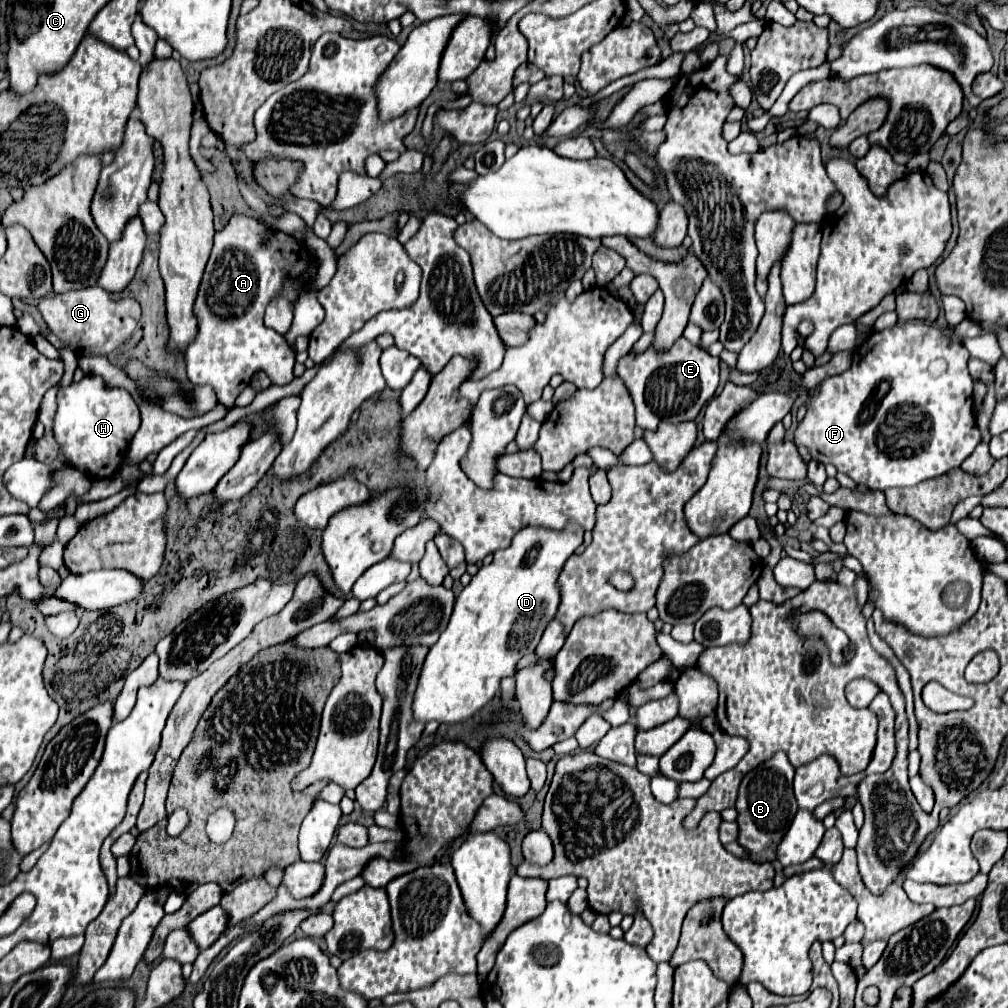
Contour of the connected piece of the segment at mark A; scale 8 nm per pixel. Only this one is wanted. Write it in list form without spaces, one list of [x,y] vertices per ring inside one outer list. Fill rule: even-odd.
[[[232,215],[232,219],[226,223],[222,231],[216,233],[214,237],[214,249],[210,255],[210,261],[206,265],[200,291],[196,297],[194,313],[198,317],[198,337],[194,343],[186,349],[186,373],[188,379],[194,385],[212,385],[216,389],[216,395],[220,395],[220,403],[232,407],[238,393],[250,383],[252,375],[256,371],[264,371],[272,383],[276,385],[286,385],[294,379],[294,363],[296,363],[296,353],[294,353],[294,339],[298,335],[310,335],[316,325],[322,323],[324,319],[324,307],[318,303],[318,293],[316,289],[316,277],[318,277],[318,267],[306,249],[304,243],[292,243],[290,235],[284,231],[272,231],[268,225],[264,225],[260,219],[250,219],[246,215]],[[298,281],[298,299],[296,299],[296,317],[290,330],[282,339],[280,333],[268,329],[264,325],[264,309],[268,301],[272,301],[278,293],[282,293],[286,283]]]

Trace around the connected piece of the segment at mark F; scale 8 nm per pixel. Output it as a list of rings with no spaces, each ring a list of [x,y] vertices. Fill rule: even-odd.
[[[922,321],[916,323],[898,323],[892,329],[884,329],[884,331],[874,331],[870,335],[870,339],[856,351],[854,349],[854,357],[852,357],[852,367],[840,375],[834,377],[826,377],[820,385],[816,385],[808,395],[808,409],[804,419],[798,423],[796,433],[794,433],[794,443],[798,447],[806,447],[814,457],[818,457],[818,461],[832,463],[840,473],[846,473],[848,477],[852,477],[856,483],[866,485],[870,489],[888,489],[888,487],[914,487],[924,479],[932,479],[938,475],[948,473],[954,467],[960,467],[960,463],[976,449],[976,445],[980,443],[980,431],[976,427],[976,419],[974,414],[974,405],[972,401],[973,379],[968,373],[968,351],[964,349],[964,345],[954,337],[954,335],[946,335],[942,331],[938,331],[936,327],[930,327]]]

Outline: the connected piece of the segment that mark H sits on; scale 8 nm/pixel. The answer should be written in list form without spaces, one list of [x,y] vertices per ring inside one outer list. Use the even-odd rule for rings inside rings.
[[[84,375],[82,381],[70,383],[68,387],[58,391],[58,409],[54,415],[54,439],[60,445],[62,453],[68,459],[68,465],[82,471],[90,479],[110,479],[118,473],[120,463],[124,459],[124,453],[134,437],[134,433],[140,427],[140,411],[134,403],[132,395],[124,387],[106,387],[104,379],[100,375]]]

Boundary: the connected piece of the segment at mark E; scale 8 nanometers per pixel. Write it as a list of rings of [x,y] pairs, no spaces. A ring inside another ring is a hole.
[[[680,337],[668,353],[656,353],[652,347],[640,355],[624,355],[618,363],[618,375],[626,383],[630,397],[636,407],[636,425],[642,429],[656,429],[658,421],[672,421],[672,423],[682,423],[682,421],[694,421],[704,403],[716,393],[718,387],[718,377],[720,377],[720,359],[712,357],[708,351],[704,351],[700,345],[692,345],[684,337]]]

